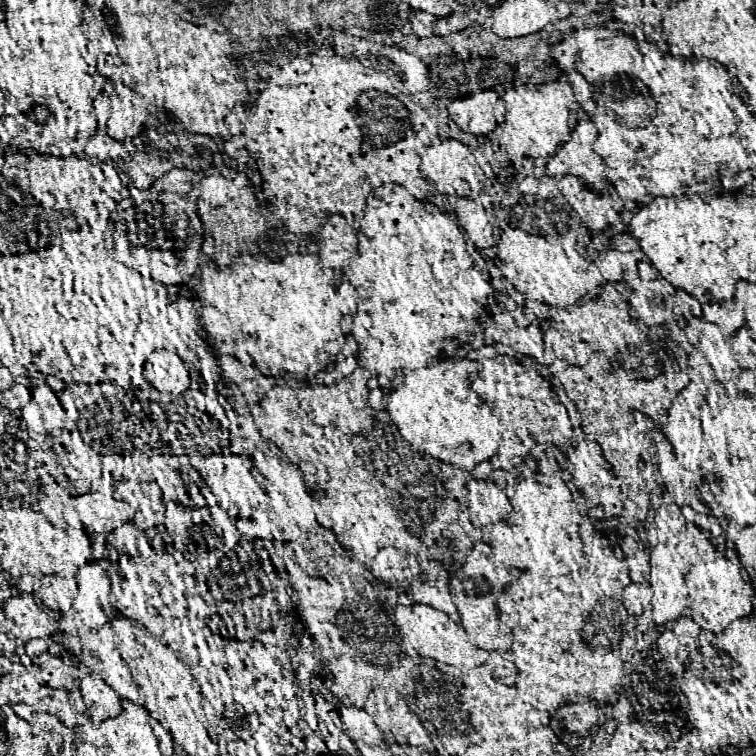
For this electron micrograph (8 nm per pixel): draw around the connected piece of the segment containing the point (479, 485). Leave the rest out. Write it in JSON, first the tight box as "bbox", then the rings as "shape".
{"bbox":[466,478,512,526],"shape":[[[468,478],[466,480],[466,502],[470,520],[476,526],[490,524],[500,516],[506,516],[512,508],[508,496],[494,486],[490,480]]]}

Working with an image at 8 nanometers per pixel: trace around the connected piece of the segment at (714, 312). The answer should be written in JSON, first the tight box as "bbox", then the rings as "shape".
{"bbox":[704,300,746,334],"shape":[[[720,300],[718,304],[706,304],[704,320],[722,328],[722,332],[726,334],[732,334],[736,328],[740,328],[746,322],[744,312],[736,304],[732,304],[732,300]]]}

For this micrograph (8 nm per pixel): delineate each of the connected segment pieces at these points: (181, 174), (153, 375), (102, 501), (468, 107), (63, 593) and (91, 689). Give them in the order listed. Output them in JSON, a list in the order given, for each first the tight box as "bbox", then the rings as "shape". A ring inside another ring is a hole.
[{"bbox":[148,168,192,196],"shape":[[[172,168],[166,176],[158,178],[148,192],[174,192],[178,196],[184,196],[190,190],[190,176],[192,172],[186,168]]]},{"bbox":[144,350,190,394],"shape":[[[156,350],[148,358],[144,364],[144,376],[158,392],[182,394],[190,386],[186,364],[170,350]]]},{"bbox":[64,492,134,534],"shape":[[[84,492],[64,498],[64,514],[70,528],[80,528],[90,534],[108,534],[132,522],[134,508],[102,492]]]},{"bbox":[448,92,498,136],"shape":[[[478,92],[466,98],[452,100],[448,112],[460,130],[474,136],[484,136],[496,128],[494,114],[496,102],[498,102],[496,92]]]},{"bbox":[38,574,76,612],"shape":[[[56,574],[40,576],[38,596],[44,606],[60,612],[70,610],[70,602],[76,596],[76,582],[74,578],[62,578]]]},{"bbox":[80,674,120,722],"shape":[[[84,674],[80,680],[80,692],[86,702],[82,720],[102,722],[120,712],[120,696],[98,674]]]}]

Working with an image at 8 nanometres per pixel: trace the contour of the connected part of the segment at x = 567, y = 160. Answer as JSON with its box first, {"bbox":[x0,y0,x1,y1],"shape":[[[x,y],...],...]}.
{"bbox":[546,116,600,178],"shape":[[[582,116],[560,154],[546,166],[546,172],[554,178],[564,178],[568,174],[594,178],[596,174],[600,174],[600,158],[592,150],[592,142],[596,136],[598,130],[594,122],[588,116]]]}

